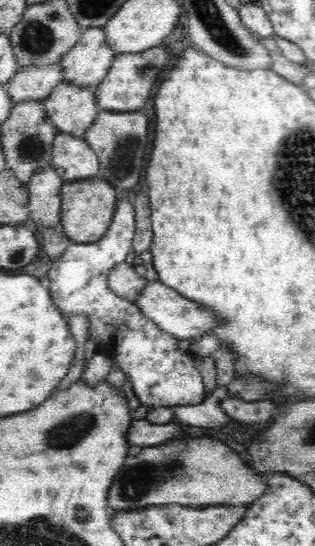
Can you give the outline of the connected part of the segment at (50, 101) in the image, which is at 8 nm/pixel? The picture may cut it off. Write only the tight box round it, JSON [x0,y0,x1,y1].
[42,80,101,138]

